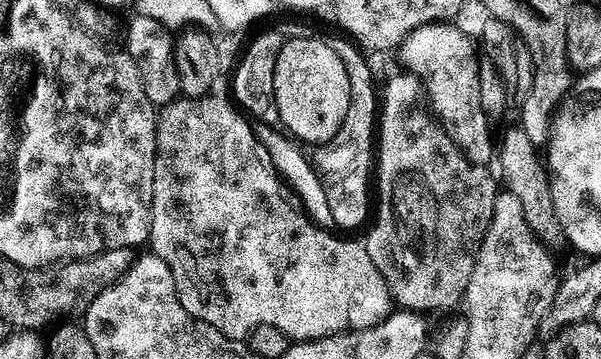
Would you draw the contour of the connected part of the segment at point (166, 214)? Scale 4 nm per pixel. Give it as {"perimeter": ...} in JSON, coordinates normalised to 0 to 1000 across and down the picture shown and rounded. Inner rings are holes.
{"perimeter":[[[343,267],[334,279],[296,279],[268,304],[260,345],[260,443],[256,446],[256,504],[253,504],[253,646],[250,655],[251,705],[261,708],[283,747],[296,813],[296,836],[319,886],[349,903],[369,936],[388,953],[406,953],[426,908],[449,903],[469,914],[481,947],[509,953],[522,942],[547,942],[557,930],[576,930],[581,919],[607,919],[627,908],[646,883],[654,861],[652,822],[636,780],[622,724],[616,724],[612,688],[604,671],[591,674],[586,657],[567,657],[551,638],[539,638],[514,607],[499,552],[468,496],[438,401],[421,362],[421,343],[384,281],[358,284],[358,270]]]}

